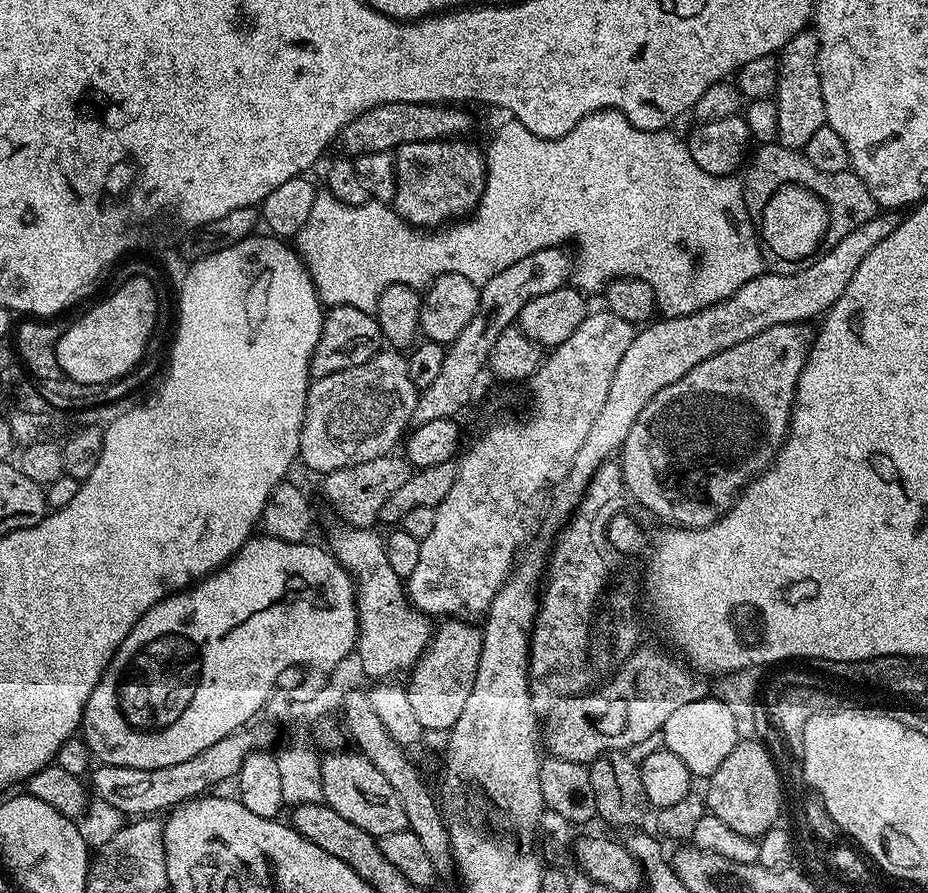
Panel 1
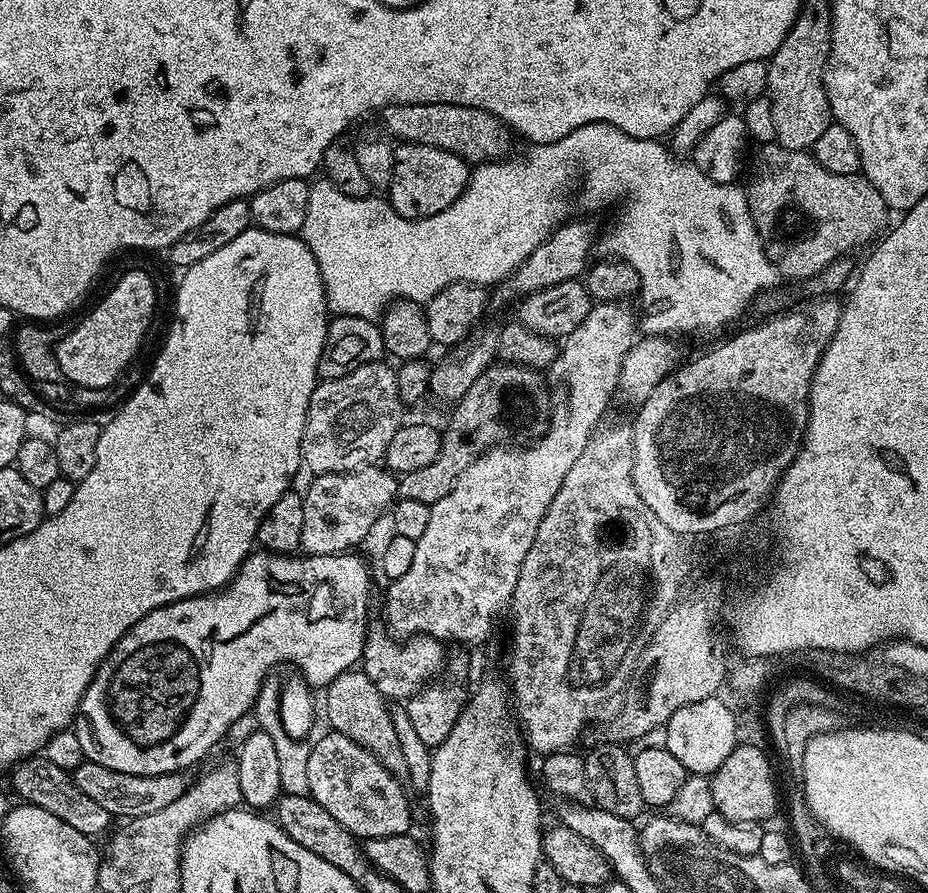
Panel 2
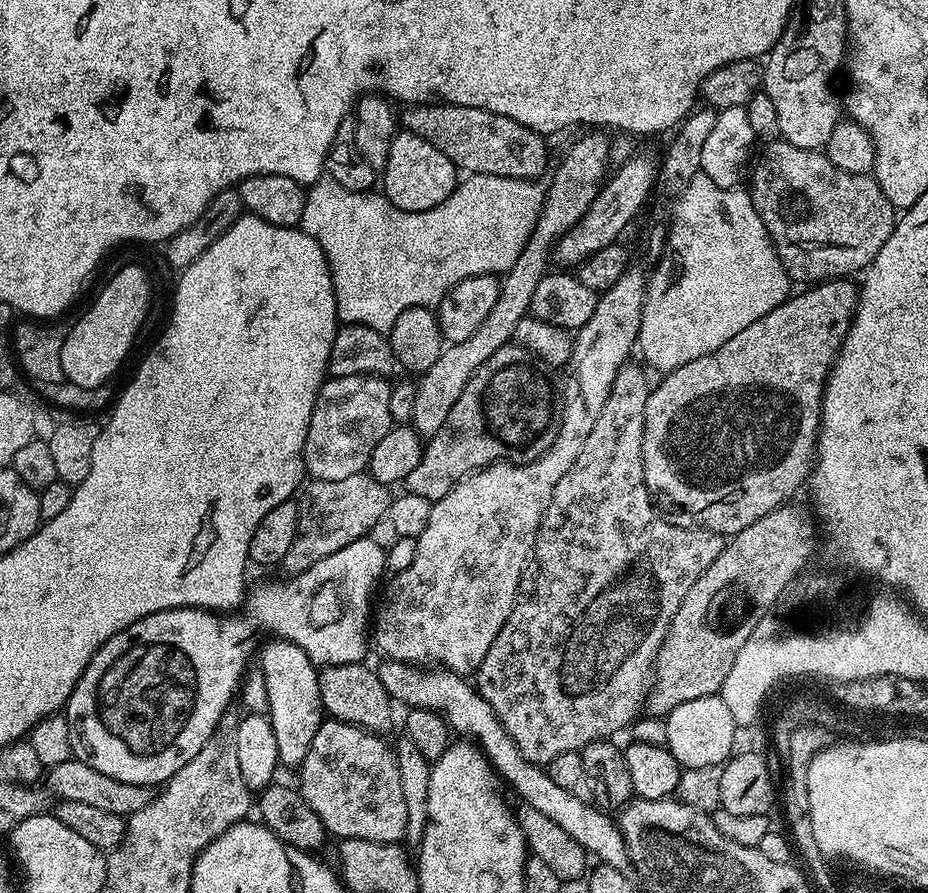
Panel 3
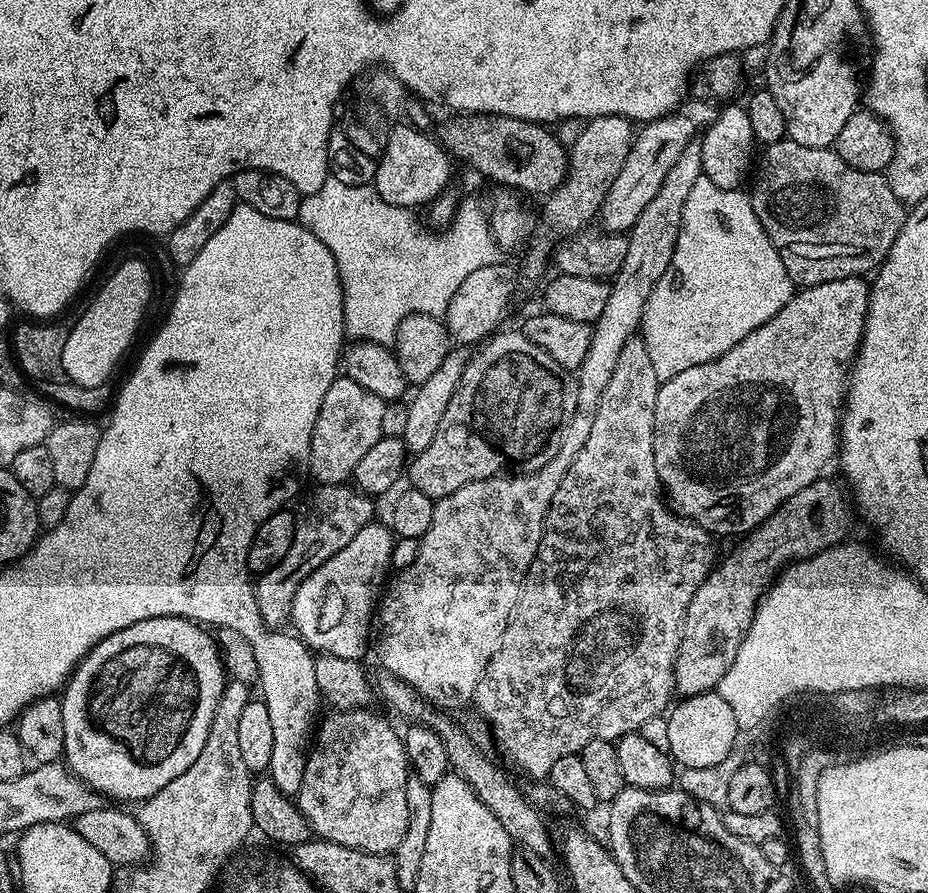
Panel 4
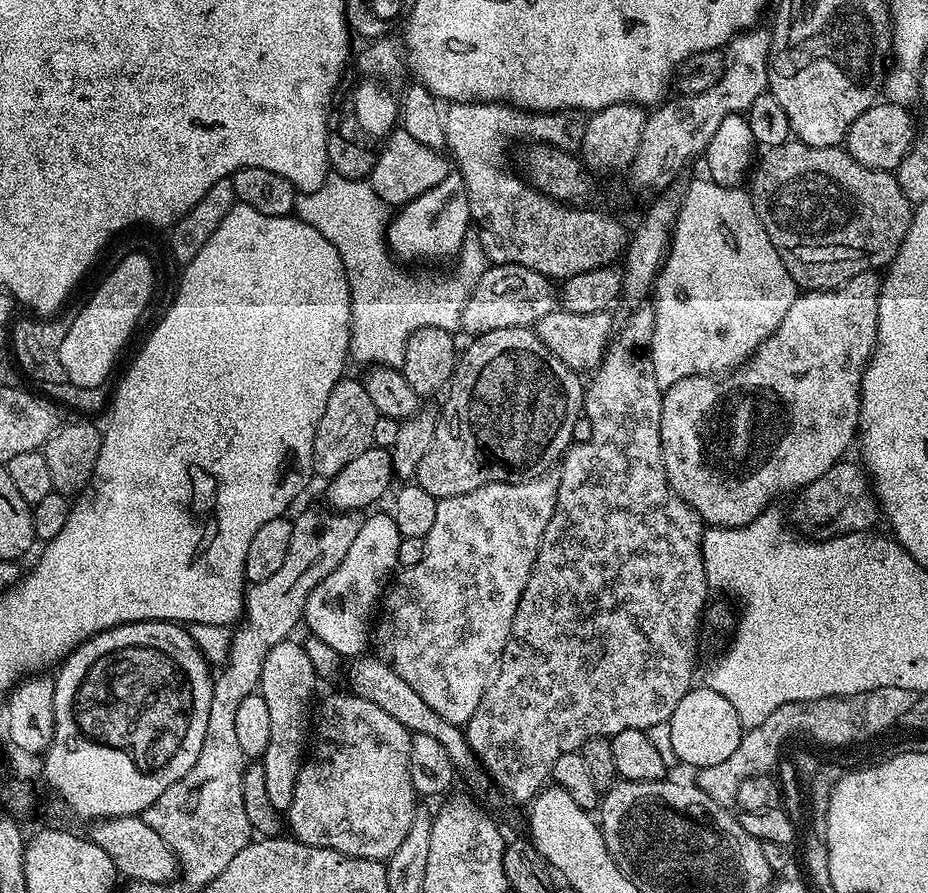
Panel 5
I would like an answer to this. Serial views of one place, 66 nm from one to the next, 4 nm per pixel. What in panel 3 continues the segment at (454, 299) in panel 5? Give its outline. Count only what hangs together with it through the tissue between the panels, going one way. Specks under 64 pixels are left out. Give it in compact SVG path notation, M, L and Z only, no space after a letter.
M325 174L319 180L315 180L307 189L306 206L302 210L299 227L303 228L306 234L310 234L310 238L314 238L314 242L318 242L318 246L322 246L322 254L326 254L326 262L330 266L330 274L334 282L337 321L341 325L361 324L362 326L370 326L374 330L387 334L392 331L394 322L398 322L398 314L402 314L402 310L414 306L432 308L439 304L442 297L450 289L458 286L458 282L462 282L468 276L491 276L508 272L510 266L514 266L514 262L518 262L518 254L522 254L522 250L532 234L532 228L538 222L538 214L544 205L545 191L545 185L536 180L519 180L518 178L506 178L494 174L468 174L457 183L455 190L450 194L450 198L446 198L444 204L425 212L403 212L398 210L398 206L394 206L379 191L351 192L346 190L346 186L338 186L338 182L334 182L332 176Z

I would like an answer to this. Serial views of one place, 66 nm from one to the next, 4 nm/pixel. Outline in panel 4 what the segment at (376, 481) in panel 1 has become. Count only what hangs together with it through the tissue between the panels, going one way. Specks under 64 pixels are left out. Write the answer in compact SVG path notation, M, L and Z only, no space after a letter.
M347 483L321 484L315 490L317 492L313 494L312 501L305 506L304 513L299 513L294 530L294 542L286 558L282 558L282 562L278 562L274 570L263 573L255 581L260 618L269 626L287 625L292 614L292 599L294 594L298 594L298 588L302 586L304 579L314 570L318 570L318 566L334 558L338 550L350 546L350 538L354 538L358 530L373 523L373 497Z

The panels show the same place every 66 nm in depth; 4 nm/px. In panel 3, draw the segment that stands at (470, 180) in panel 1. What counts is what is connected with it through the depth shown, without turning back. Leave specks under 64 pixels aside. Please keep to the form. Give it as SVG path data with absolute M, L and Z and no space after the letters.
M397 131L390 142L390 154L386 166L382 169L382 194L398 210L403 212L425 212L437 208L450 198L458 183L458 169L442 150L430 146L418 134L413 132Z

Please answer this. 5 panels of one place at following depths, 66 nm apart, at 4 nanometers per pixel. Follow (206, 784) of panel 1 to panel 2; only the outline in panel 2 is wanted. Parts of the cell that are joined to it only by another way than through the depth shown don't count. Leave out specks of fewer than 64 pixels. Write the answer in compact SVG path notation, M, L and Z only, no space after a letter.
M85 760L71 773L72 781L102 810L106 810L113 818L123 818L125 821L138 818L142 814L155 814L170 806L170 802L178 802L190 783L184 772L171 772L170 774L122 774L122 770L109 770L107 766L98 766L98 762Z

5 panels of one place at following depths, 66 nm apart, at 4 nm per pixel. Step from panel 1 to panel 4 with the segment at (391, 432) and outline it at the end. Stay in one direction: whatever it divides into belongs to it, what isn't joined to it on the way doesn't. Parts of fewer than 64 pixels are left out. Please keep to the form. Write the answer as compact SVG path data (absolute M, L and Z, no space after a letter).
M337 378L330 390L326 390L326 398L322 398L322 406L314 422L308 459L308 472L316 479L317 485L342 484L355 473L366 450L370 450L370 446L384 435L382 410L385 403L378 394L370 394L370 390L347 378Z

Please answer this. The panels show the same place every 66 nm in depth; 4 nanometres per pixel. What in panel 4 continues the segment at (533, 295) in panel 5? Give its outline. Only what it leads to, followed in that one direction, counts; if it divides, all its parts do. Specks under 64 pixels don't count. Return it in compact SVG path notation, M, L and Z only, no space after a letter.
M507 262L482 266L482 270L474 270L474 274L466 274L462 286L450 298L450 306L443 314L443 322L448 334L460 346L476 346L488 339L501 327L504 315L512 304L512 295L516 292L518 272Z

